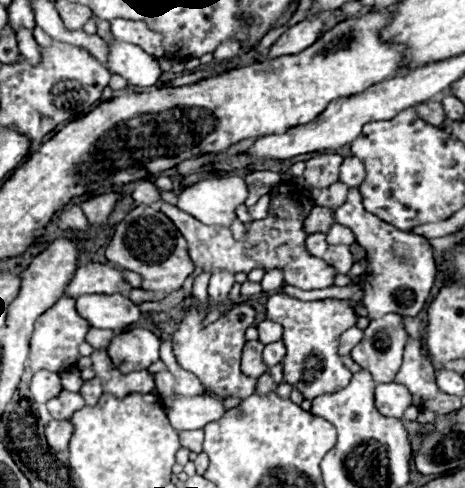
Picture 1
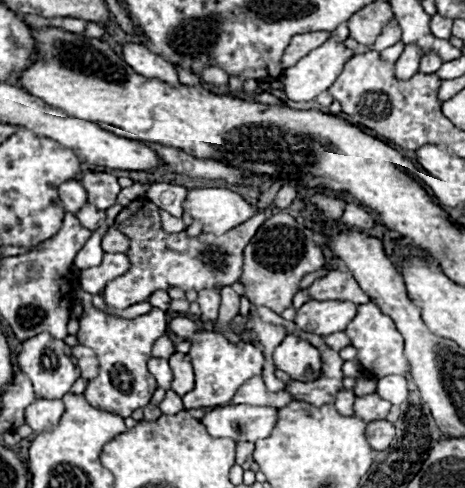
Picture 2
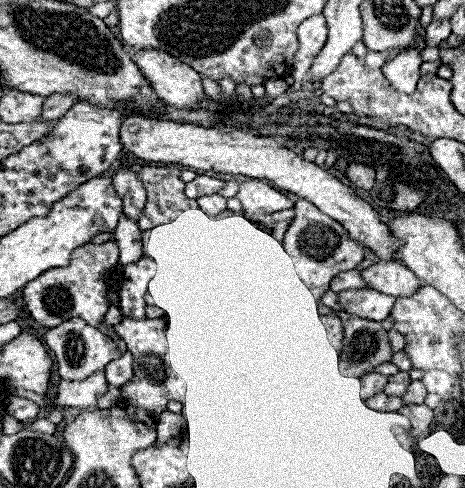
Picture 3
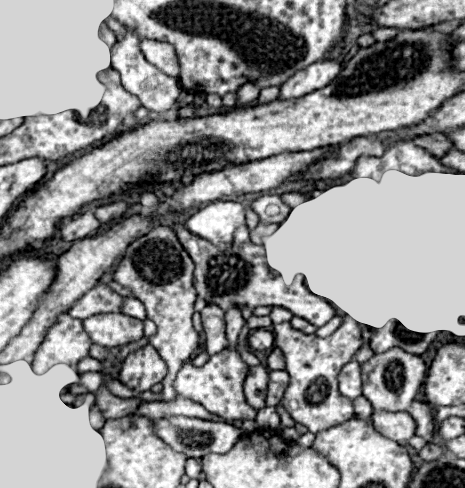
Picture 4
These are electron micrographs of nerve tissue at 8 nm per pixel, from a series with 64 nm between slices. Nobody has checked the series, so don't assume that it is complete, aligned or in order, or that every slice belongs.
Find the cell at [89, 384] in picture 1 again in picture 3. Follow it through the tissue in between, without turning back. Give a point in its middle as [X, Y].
[382, 403]

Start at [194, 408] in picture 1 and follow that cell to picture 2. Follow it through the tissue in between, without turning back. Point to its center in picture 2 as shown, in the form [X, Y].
[249, 422]

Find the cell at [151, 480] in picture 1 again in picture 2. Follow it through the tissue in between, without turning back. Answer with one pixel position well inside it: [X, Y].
[313, 458]

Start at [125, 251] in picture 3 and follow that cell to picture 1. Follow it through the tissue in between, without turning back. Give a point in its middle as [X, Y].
[332, 198]

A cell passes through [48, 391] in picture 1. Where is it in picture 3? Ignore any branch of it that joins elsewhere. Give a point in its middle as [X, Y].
[437, 381]

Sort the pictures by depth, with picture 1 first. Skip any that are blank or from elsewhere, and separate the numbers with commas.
1, 2, 4, 3

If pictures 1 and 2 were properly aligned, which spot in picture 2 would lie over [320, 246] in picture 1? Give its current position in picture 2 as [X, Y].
[107, 263]

